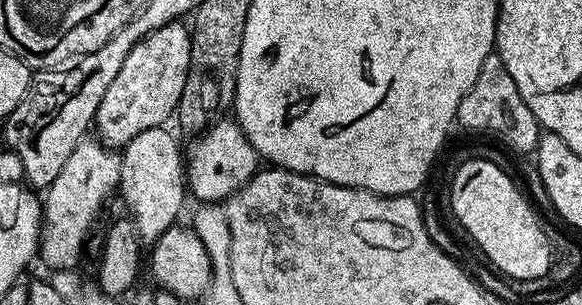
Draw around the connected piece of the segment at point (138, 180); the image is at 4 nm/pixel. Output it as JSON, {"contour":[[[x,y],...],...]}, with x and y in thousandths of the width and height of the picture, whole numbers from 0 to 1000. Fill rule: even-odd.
{"contour":[[[285,416],[258,420],[229,452],[210,489],[211,541],[203,626],[211,630],[223,718],[232,728],[239,784],[247,803],[265,803],[284,754],[302,744],[318,643],[318,511],[308,472],[287,436]]]}

